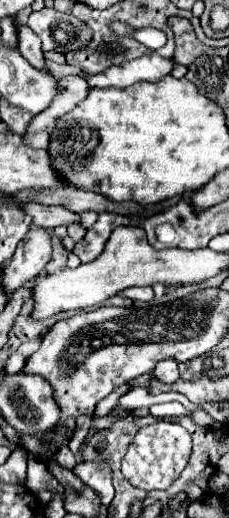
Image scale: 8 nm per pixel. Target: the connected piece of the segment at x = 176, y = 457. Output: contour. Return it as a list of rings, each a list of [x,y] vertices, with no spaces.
[[[159,420],[151,426],[145,426],[137,432],[135,440],[131,442],[125,458],[123,458],[123,476],[137,488],[143,490],[165,490],[169,488],[181,474],[181,470],[187,466],[191,452],[191,436],[189,432],[175,424]]]

